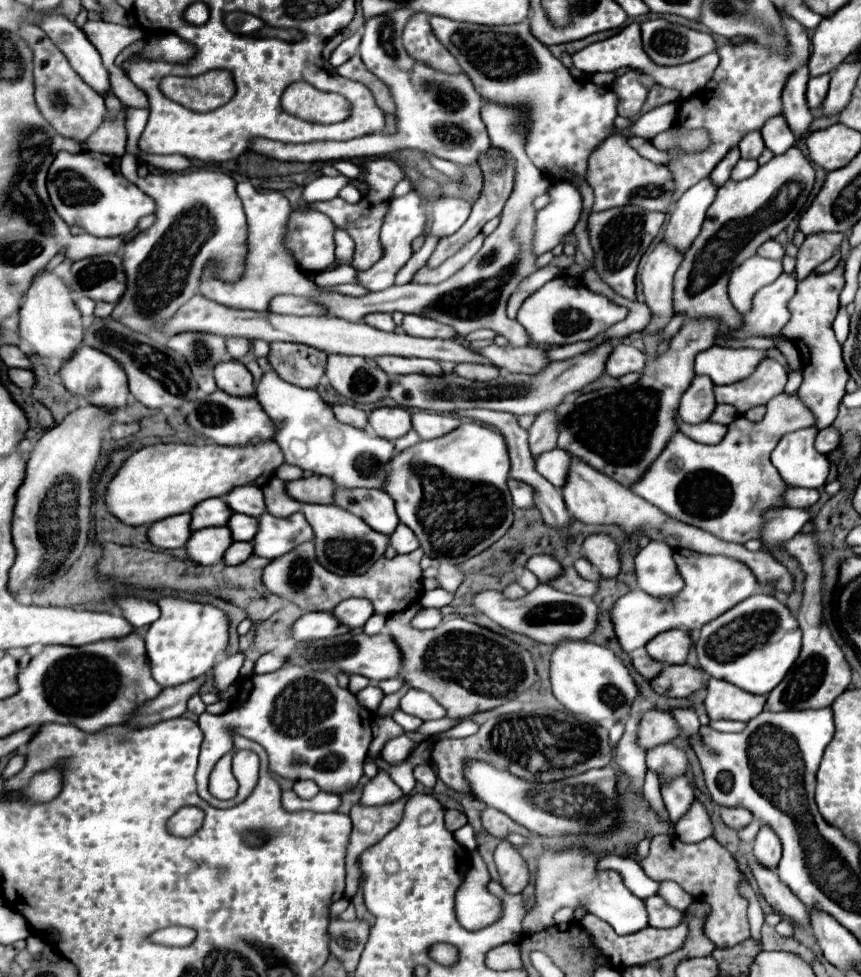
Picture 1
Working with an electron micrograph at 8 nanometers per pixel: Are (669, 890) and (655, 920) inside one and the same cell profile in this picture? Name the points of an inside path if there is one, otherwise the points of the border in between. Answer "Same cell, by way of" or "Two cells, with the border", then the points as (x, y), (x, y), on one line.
Two cells, with the border (658, 895), (662, 896), (662, 898), (666, 900), (669, 906), (672, 906), (673, 908), (680, 910), (681, 912), (685, 912)

